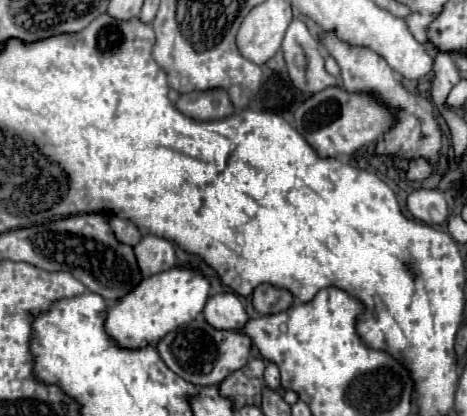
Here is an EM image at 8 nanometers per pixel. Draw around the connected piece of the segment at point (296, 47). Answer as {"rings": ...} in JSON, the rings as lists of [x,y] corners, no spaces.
{"rings":[[[294,18],[282,40],[284,60],[292,84],[306,92],[316,94],[328,86],[338,86],[338,80],[324,68],[324,56],[318,40],[308,32],[306,24]]]}

